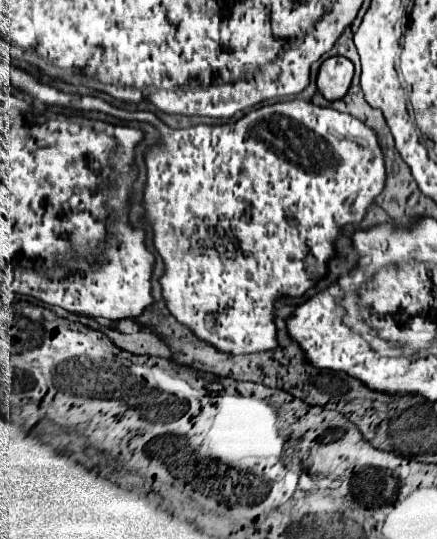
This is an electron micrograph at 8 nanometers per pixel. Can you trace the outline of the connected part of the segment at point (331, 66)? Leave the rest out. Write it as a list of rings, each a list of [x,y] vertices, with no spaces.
[[[329,57],[323,61],[321,69],[319,69],[319,77],[317,77],[317,87],[319,93],[327,99],[341,99],[349,85],[351,85],[351,77],[353,77],[353,63],[345,57]]]

